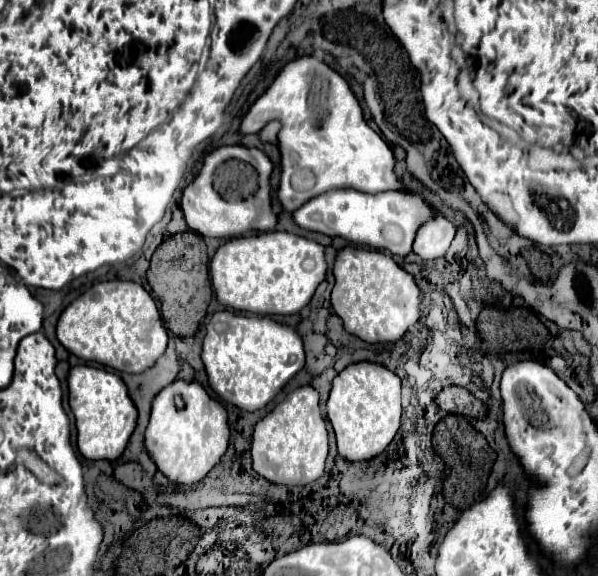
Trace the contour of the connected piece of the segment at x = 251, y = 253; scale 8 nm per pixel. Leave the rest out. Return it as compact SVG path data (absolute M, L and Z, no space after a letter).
M270 231L270 233L230 239L222 247L218 247L216 255L210 261L212 287L216 291L218 301L236 311L248 311L256 315L294 315L302 311L310 303L316 287L326 279L326 271L328 265L324 257L324 247L316 241L286 231Z

